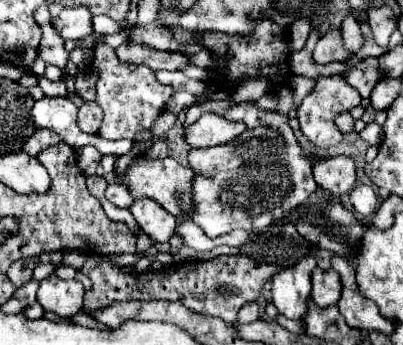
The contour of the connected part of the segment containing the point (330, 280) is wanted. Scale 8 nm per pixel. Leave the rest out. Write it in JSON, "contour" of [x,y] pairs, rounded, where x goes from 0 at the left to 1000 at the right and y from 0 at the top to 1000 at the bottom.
{"contour":[[[792,774],[777,786],[777,849],[772,867],[792,890],[826,884],[846,867],[846,803],[831,780],[797,786]]]}

